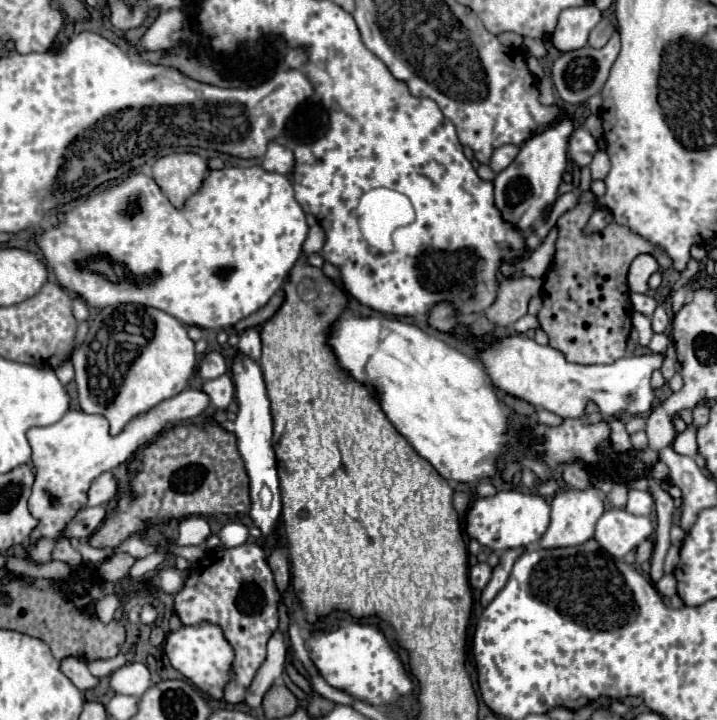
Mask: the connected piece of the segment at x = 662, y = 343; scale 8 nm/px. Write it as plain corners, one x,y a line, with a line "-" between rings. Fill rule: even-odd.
653,335
651,343
649,343
649,349
651,349
653,353
661,353
661,355
665,355
665,351
667,351
667,345
669,345
669,339
667,339
667,335

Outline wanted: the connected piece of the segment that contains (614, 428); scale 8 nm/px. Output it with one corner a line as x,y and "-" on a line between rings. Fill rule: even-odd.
609,419
609,427
611,427
611,447
617,455
623,453
631,453
633,451
633,443
625,431
625,425
621,419

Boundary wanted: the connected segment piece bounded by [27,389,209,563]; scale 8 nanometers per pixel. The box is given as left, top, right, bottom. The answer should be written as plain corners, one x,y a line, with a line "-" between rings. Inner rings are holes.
185,389
177,397
171,397
169,401
163,401
155,409
151,409
145,415
135,417
117,437
109,437
109,423
101,415
87,415
83,411
69,409
63,419
59,419
55,425
49,427
33,427
27,433
29,445
33,449
33,465
37,471
37,481
33,485
33,495
29,499
29,511
33,517
39,519
39,527
31,533
29,543
35,543
39,537
47,539
59,539
57,547
53,551
53,560
65,563
73,562
73,548
70,541
61,537
61,531
65,523
77,513
77,509
85,507
87,501
87,489
91,481
111,471
113,467
125,463
135,451
139,451
145,443
155,439
159,431
167,423
193,419
209,409
209,395
203,389
-
49,491
49,495
45,493
-
51,497
59,499
59,505
51,505

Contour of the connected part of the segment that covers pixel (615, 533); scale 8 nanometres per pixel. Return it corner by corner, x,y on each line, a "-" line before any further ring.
609,507
597,521
595,539
607,553
621,559
639,543
649,539
653,531
655,527
649,517
639,517
627,513
625,509

